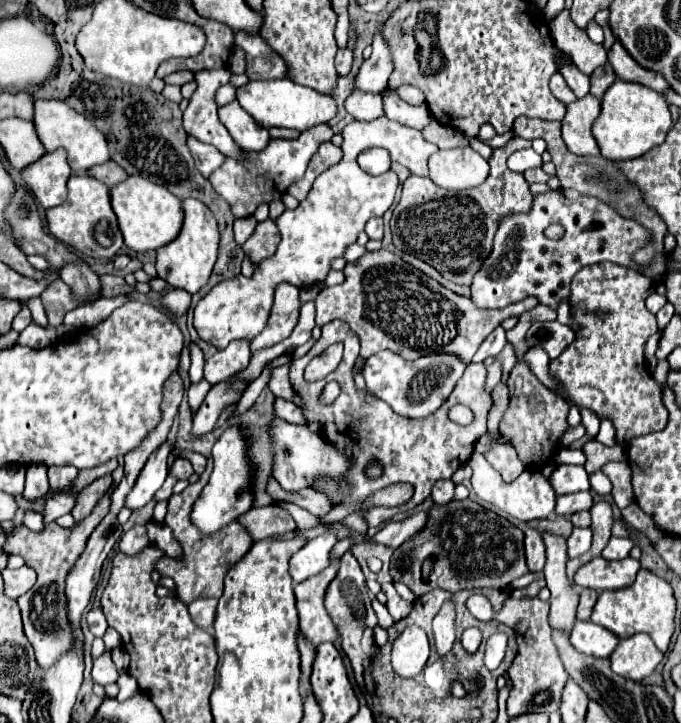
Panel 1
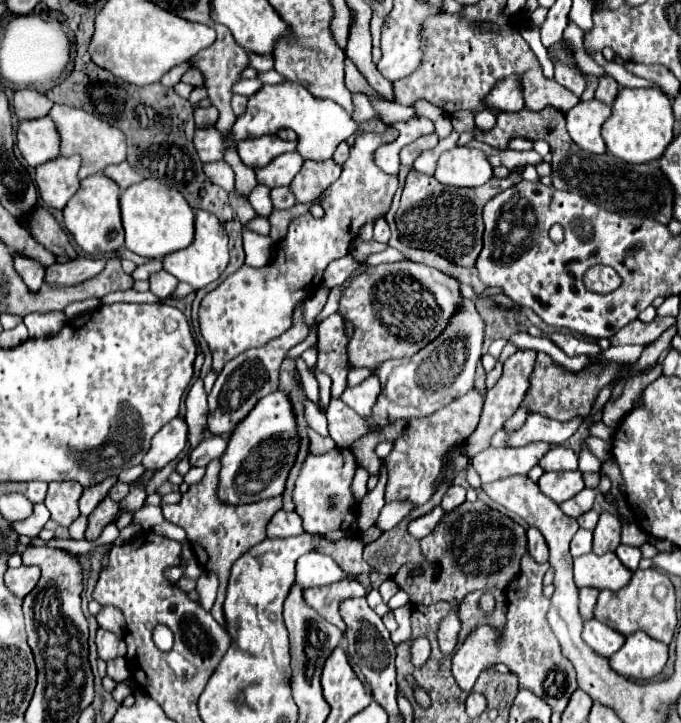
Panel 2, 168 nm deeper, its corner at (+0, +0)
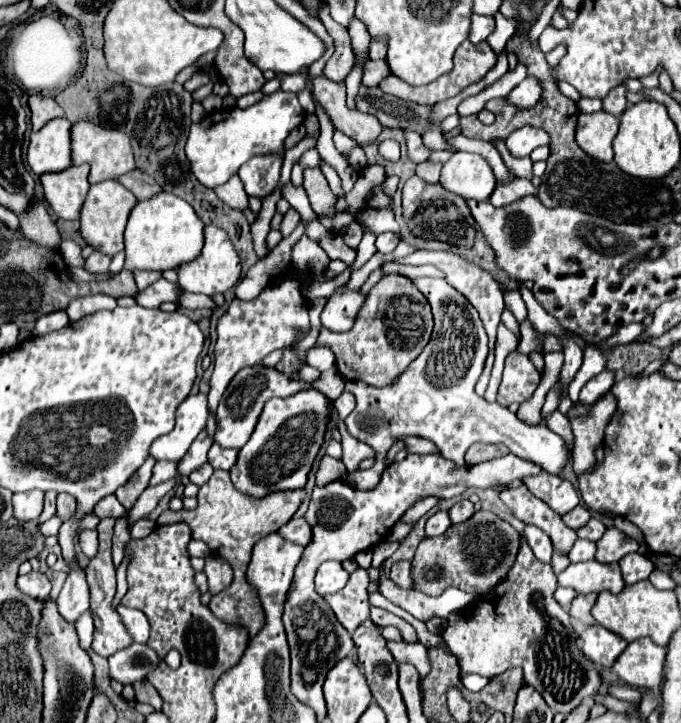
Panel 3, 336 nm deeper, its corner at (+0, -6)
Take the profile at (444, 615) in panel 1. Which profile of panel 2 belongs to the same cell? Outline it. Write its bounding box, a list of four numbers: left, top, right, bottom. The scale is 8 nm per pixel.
[394,501,526,653]

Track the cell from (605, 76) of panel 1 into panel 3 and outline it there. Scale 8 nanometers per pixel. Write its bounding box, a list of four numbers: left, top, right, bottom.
[602,85,626,117]

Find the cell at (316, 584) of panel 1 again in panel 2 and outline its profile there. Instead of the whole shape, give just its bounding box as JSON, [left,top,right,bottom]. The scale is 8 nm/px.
[304,579,366,631]

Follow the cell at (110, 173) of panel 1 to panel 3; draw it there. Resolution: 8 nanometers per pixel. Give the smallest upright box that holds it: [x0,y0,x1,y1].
[118,169,162,201]

